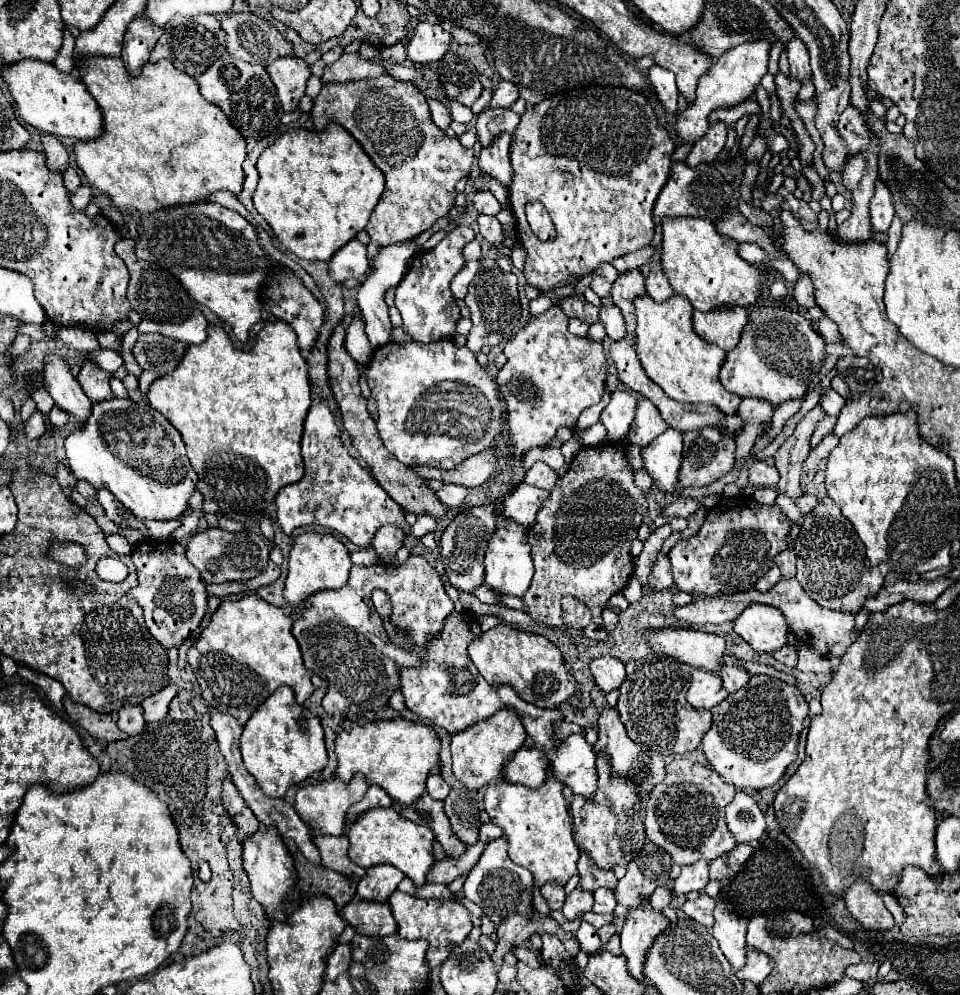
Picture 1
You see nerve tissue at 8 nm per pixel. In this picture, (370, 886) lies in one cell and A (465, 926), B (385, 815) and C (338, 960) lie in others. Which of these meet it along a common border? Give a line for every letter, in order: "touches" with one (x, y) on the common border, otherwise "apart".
A: touches (390, 895)
B: touches (390, 865)
C: apart

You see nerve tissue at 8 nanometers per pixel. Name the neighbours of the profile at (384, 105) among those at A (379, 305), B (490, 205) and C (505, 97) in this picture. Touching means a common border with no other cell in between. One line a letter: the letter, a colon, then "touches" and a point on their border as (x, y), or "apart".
A: touches (397, 243)
B: apart
C: apart

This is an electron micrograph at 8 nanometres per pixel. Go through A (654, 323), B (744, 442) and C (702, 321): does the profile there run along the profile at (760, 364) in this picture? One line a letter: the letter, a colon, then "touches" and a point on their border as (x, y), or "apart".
A: touches (722, 383)
B: touches (760, 399)
C: touches (741, 332)

